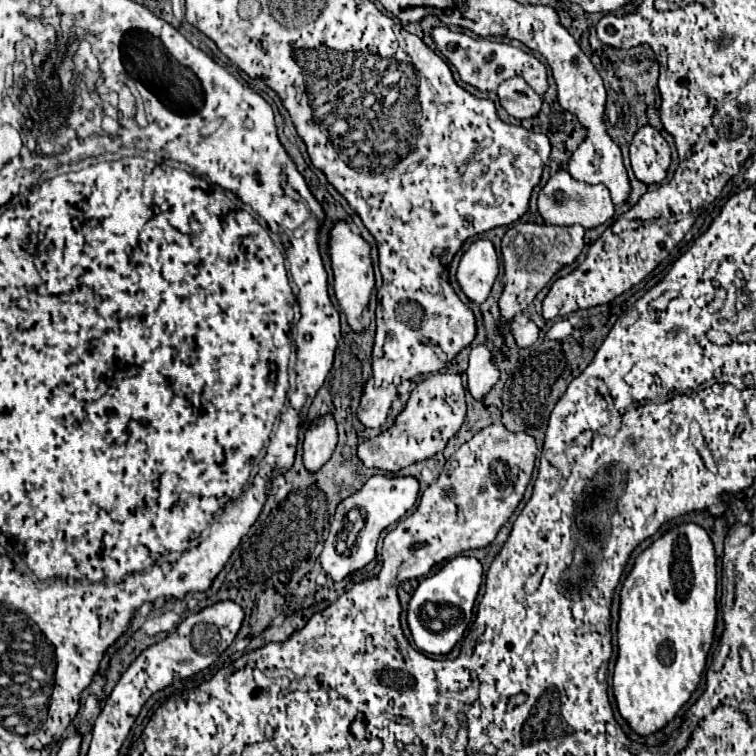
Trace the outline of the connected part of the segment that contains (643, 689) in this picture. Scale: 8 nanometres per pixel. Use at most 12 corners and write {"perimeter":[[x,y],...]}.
{"perimeter":[[680,523],[620,591],[614,697],[662,729],[706,669],[710,535]]}

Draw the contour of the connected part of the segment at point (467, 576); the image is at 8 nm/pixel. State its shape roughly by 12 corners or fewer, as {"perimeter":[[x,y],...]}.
{"perimeter":[[456,555],[408,603],[414,643],[446,655],[472,623],[476,557]]}

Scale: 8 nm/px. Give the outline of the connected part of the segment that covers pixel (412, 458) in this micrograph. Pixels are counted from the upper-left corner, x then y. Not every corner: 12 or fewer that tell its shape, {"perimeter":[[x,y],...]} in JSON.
{"perimeter":[[434,373],[394,425],[358,445],[400,471],[442,451],[466,417],[458,373]]}

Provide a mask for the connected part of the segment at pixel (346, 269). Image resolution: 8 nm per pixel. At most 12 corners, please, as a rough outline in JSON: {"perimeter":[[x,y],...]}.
{"perimeter":[[340,219],[330,229],[334,295],[354,331],[374,289],[370,245]]}

